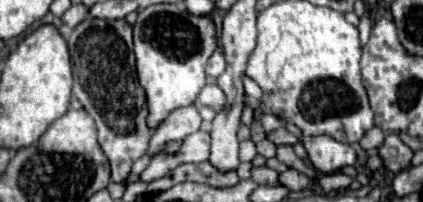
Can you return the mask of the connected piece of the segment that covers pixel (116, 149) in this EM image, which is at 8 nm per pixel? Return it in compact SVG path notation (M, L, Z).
M87 16L73 34L69 36L69 52L73 62L73 94L79 98L87 114L95 120L99 132L99 146L111 162L111 176L115 182L123 182L131 172L135 160L139 160L151 140L151 128L147 126L147 96L143 86L137 80L135 56L133 56L133 34L131 26L125 20L101 20Z

